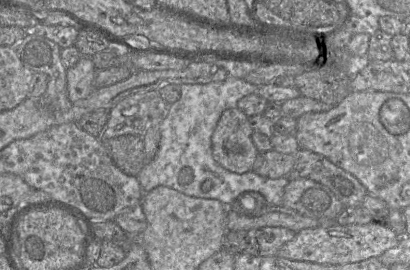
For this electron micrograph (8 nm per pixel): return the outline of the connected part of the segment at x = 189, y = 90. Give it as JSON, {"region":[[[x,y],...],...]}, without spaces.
{"region":[[[237,78],[208,84],[182,84],[179,99],[169,105],[161,123],[158,151],[137,175],[143,196],[155,187],[167,186],[190,196],[219,200],[229,207],[241,194],[257,192],[265,198],[267,205],[282,206],[288,177],[270,179],[253,171],[237,174],[223,168],[212,154],[212,134],[223,111],[235,108],[242,97],[256,90],[255,85]]]}

